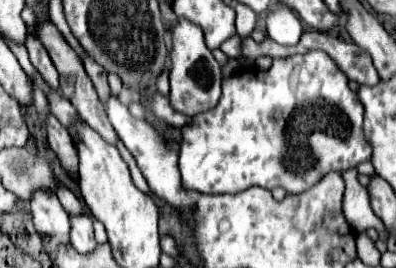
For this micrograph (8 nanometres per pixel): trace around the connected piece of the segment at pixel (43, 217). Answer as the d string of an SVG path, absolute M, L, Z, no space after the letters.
M38 189L32 195L30 205L32 205L32 219L36 229L40 233L52 235L50 245L54 247L60 243L68 243L68 231L70 231L68 213L60 205L58 197L50 189Z

